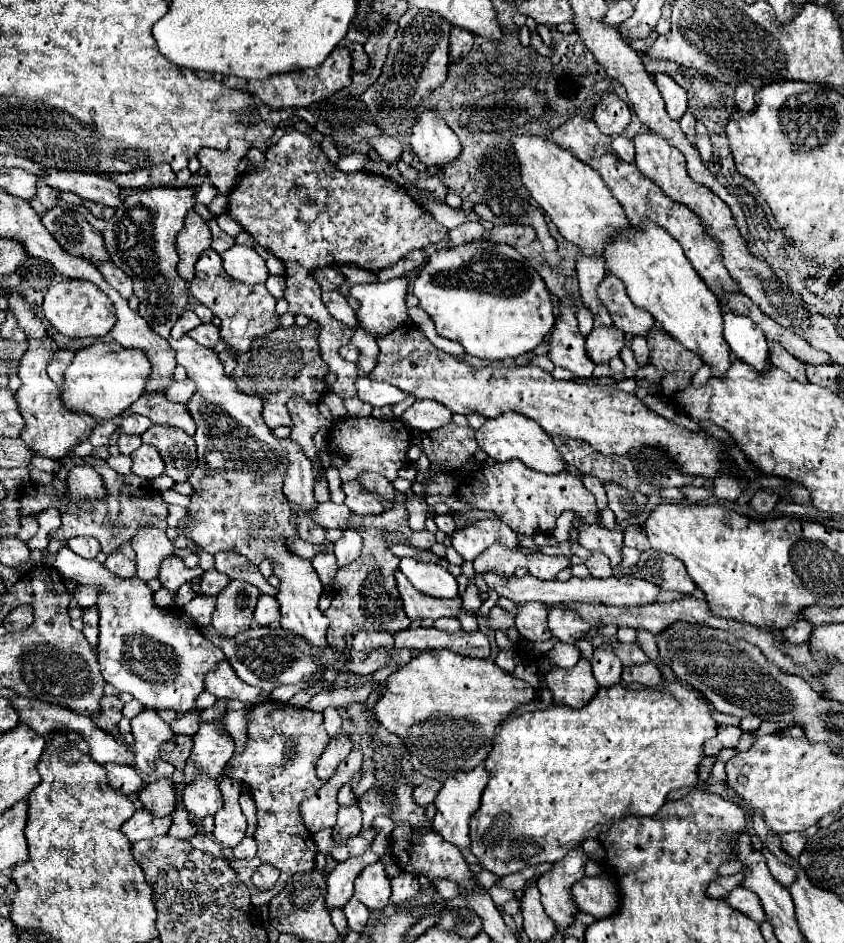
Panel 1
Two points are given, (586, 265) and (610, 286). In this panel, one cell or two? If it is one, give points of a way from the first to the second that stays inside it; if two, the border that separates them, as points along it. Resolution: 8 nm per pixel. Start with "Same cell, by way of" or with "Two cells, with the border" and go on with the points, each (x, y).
Two cells, with the border (607, 273), (606, 277), (597, 287), (597, 293), (604, 306), (608, 309), (613, 325)

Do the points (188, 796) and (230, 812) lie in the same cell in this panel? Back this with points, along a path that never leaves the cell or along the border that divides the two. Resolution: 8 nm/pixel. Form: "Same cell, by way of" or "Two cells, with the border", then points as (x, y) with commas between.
Two cells, with the border (213, 816), (223, 806), (222, 793), (219, 789), (219, 779)

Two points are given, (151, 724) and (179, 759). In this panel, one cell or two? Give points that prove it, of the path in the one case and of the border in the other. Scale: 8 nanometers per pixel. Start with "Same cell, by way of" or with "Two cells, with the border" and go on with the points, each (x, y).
Two cells, with the border (161, 758), (161, 749), (163, 748), (163, 745), (173, 742), (174, 738), (177, 737), (177, 735)

